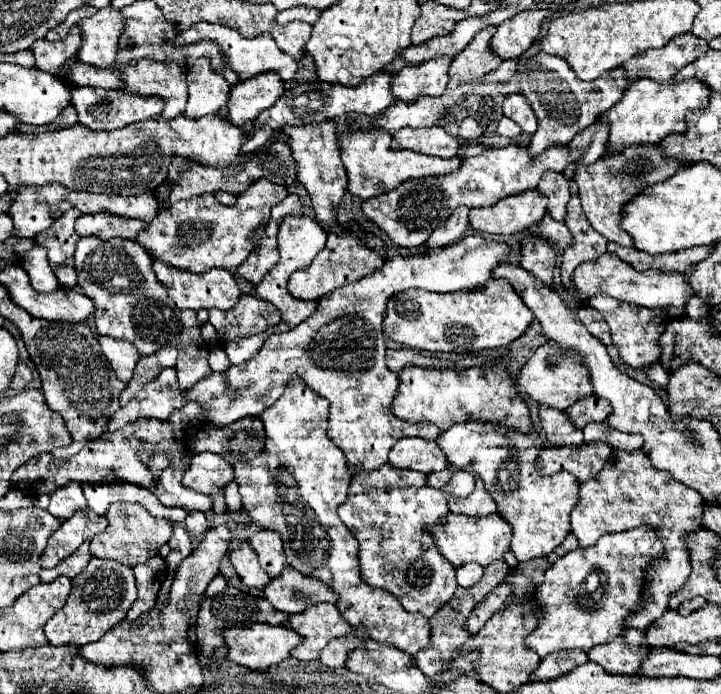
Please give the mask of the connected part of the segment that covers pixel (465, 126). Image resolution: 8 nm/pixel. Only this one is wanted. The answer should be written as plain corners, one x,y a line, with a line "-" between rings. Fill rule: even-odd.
474,118
462,120
460,132
462,132
462,138
466,138
466,140
480,140
484,136
484,130
478,126
478,122

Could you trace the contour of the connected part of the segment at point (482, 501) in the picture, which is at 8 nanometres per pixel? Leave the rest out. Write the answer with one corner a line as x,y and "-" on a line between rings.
476,478
476,490
468,498
456,498
456,496
452,496
448,500
448,508
454,514
466,514
466,516
474,516
474,518
490,516
494,512
498,514
494,498
484,490
484,482
478,480
478,478

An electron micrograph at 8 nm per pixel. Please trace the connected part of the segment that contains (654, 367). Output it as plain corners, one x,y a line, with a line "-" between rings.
654,362
654,364
650,364
650,366
644,366
644,372
646,372
646,376
648,376
652,382
656,382
660,388
666,388
666,386
668,386
670,374
662,368
660,362

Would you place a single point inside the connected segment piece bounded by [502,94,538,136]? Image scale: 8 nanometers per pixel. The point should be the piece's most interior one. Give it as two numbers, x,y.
516,107

